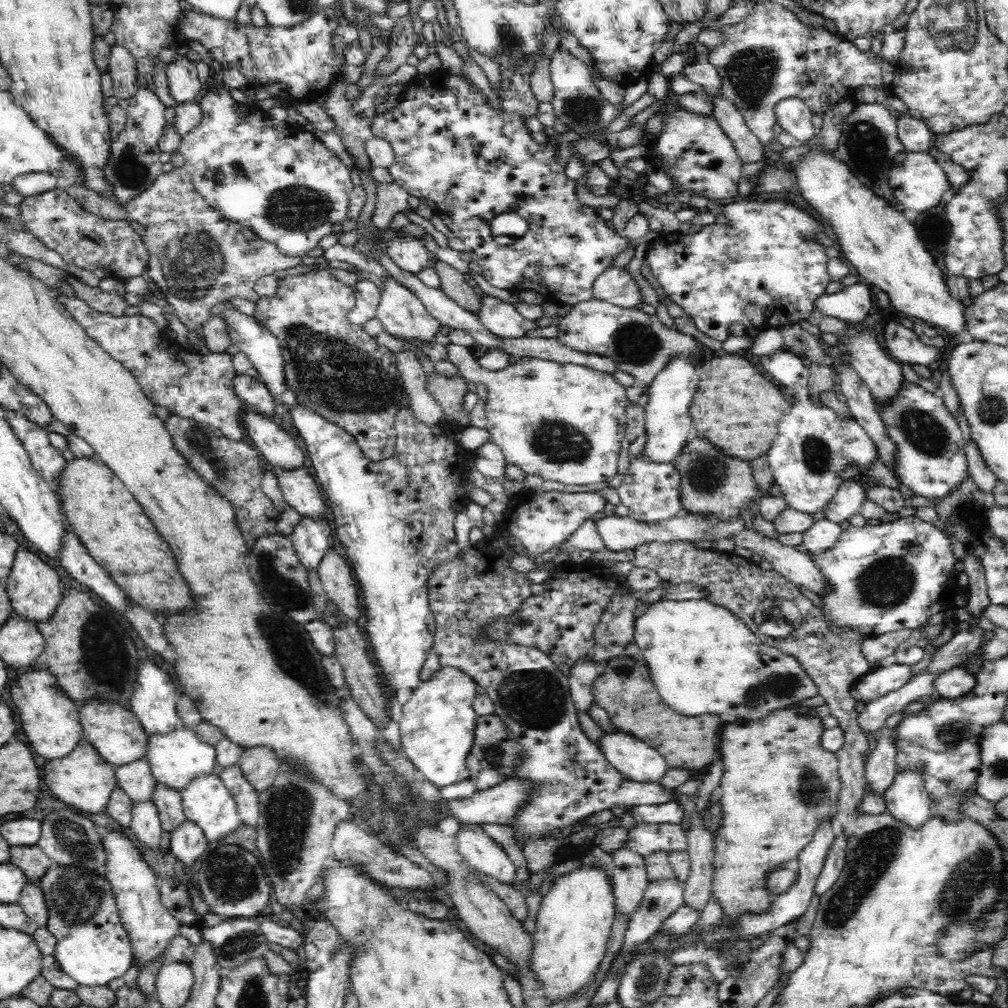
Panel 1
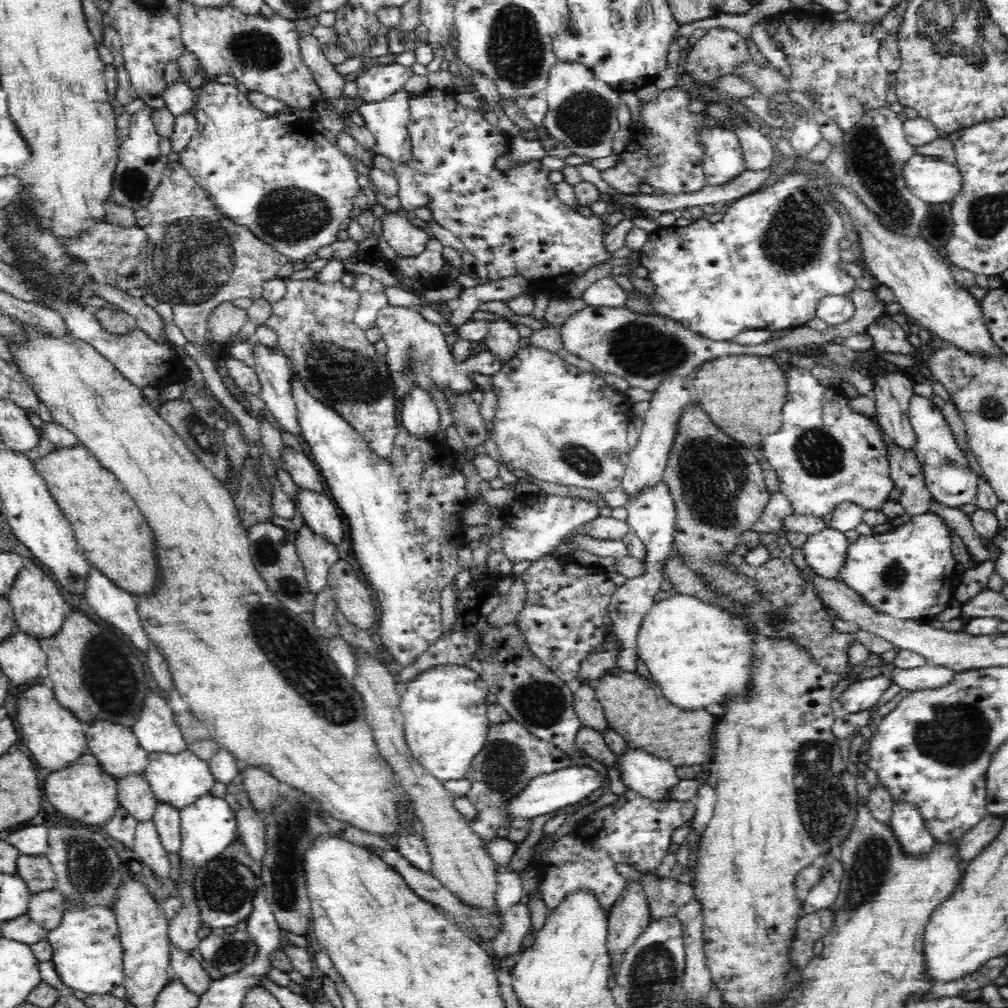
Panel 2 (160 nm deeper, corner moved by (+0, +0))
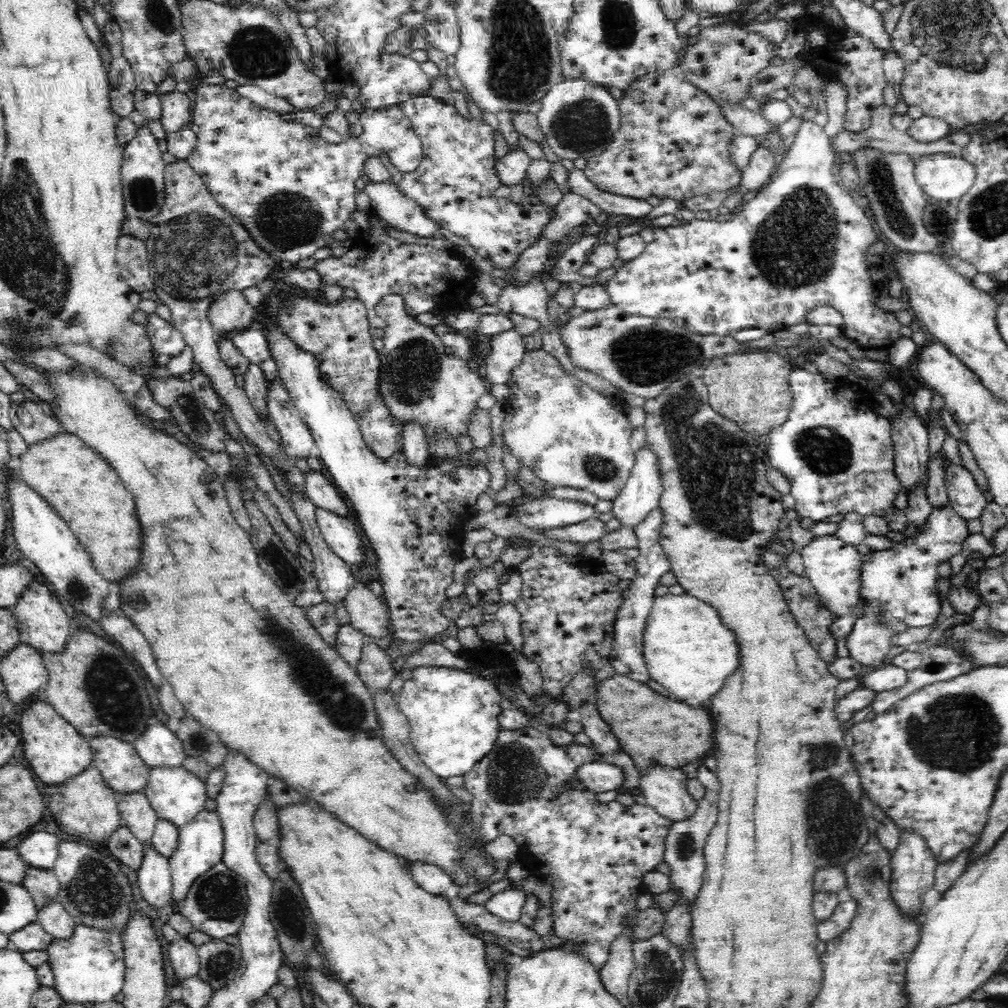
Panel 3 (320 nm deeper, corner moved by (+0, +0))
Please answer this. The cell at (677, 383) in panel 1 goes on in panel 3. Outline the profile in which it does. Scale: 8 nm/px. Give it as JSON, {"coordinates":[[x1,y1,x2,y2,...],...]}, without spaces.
{"coordinates":[[644,446,636,454,626,484,613,500,613,517,620,520,621,526,633,528,648,516,650,510,659,506,662,491,658,455,650,446]]}

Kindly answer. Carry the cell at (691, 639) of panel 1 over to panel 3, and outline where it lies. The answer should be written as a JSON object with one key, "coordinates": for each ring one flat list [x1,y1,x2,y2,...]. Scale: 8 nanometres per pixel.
{"coordinates":[[668,593,653,600,645,624,643,659,650,676,668,688,674,698,700,706,722,690,726,678,740,664,740,652,734,632,722,626,713,606,686,593]]}

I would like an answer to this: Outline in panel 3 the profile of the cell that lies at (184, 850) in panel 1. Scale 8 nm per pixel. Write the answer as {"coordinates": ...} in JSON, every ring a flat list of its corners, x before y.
{"coordinates":[[179,934,179,940,168,946,168,956,172,962,173,978,175,982,188,980,192,976,197,976,200,970,199,956,197,948,188,937]]}

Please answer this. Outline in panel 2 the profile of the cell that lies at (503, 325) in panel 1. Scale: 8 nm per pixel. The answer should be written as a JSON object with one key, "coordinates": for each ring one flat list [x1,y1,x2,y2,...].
{"coordinates":[[502,318,488,321,485,350,493,354,502,364,506,364,520,348,520,335,512,322]]}

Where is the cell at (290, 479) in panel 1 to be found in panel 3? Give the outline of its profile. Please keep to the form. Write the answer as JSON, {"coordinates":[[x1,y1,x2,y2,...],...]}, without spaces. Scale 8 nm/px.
{"coordinates":[[316,508,315,520,326,544,339,556,340,560,352,566,364,564,366,545,353,520,322,508]]}

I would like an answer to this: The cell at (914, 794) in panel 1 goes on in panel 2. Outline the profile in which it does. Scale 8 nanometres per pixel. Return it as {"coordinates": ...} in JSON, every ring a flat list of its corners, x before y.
{"coordinates":[[910,803,895,804,889,825,904,854,920,855,934,845,934,837,928,832,920,811]]}

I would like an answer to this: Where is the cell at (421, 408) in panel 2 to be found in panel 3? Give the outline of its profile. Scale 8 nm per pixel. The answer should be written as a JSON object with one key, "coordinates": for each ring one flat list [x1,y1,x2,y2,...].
{"coordinates":[[415,422,404,424,400,437,406,462,413,463,414,466,423,466,424,463,432,462,425,430,419,424]]}

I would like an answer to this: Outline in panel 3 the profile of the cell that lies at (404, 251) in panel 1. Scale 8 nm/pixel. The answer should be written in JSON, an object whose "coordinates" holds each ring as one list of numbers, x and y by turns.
{"coordinates":[[368,180,365,193,370,198,373,211,391,228,422,238,433,237,437,232,438,224,424,214,418,202,403,197,393,181,381,184]]}

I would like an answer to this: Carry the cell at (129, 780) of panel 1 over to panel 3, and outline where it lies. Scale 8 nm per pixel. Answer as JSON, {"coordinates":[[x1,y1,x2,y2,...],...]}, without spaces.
{"coordinates":[[144,791,120,796,118,808,121,824,127,826,138,842,151,844,158,817]]}

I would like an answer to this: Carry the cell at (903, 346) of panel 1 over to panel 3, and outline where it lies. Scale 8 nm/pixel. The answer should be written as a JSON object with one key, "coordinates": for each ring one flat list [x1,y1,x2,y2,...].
{"coordinates":[[812,119,802,121,799,129,795,132,790,144,789,151,785,153,783,160,777,165,770,181,758,192,756,196,742,206,738,214,732,216,728,222,716,222,714,220,692,220,680,226,652,227,644,226,640,230,640,237,644,240,645,250,634,260,626,261,617,268,616,273,604,285,610,295,610,302,625,312,636,317,668,318,669,320,683,324,690,332,698,334,715,334,718,336,733,335,738,330,746,328,764,328,769,332,788,329,789,326,806,323,806,316,818,306,832,306,844,317,842,331,846,338,857,342,861,350,885,350,889,349,894,342,902,338,900,329,903,327,898,318,892,312,885,312,879,308,878,294,883,290,876,288,875,281,870,277,871,265,866,263,869,248,879,242,882,237,876,225,866,212,853,200,853,195,844,192,837,182,836,155,830,147,830,137,826,131,816,125]]}

